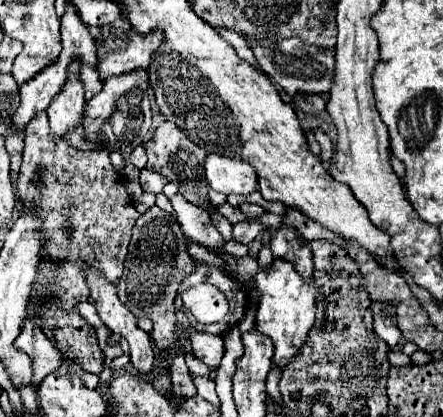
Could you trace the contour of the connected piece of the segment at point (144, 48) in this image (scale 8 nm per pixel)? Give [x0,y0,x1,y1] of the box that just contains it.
[95,17,163,79]

